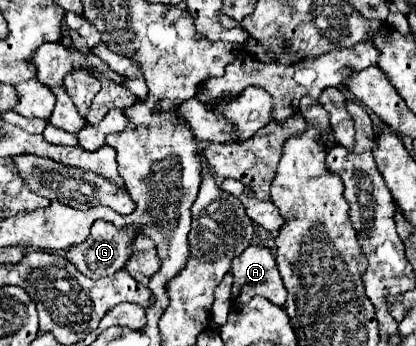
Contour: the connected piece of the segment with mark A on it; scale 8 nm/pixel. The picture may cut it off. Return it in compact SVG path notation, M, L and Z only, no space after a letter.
M250 245L242 255L230 263L234 275L232 297L238 303L248 303L252 297L262 295L278 307L286 303L286 289L280 279L278 265L268 247Z

